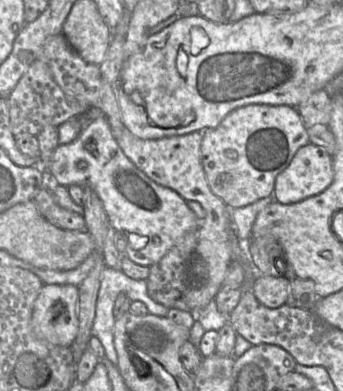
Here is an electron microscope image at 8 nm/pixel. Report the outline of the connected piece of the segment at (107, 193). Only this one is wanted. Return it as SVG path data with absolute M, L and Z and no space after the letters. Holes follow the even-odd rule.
M105 116L94 122L88 121L78 137L68 144L59 144L50 165L50 177L53 183L69 187L76 184L91 187L99 196L109 219L109 224L126 239L126 256L135 264L152 266L156 264L186 233L198 231L200 220L188 207L187 201L174 190L161 186L151 180L124 154L113 136L110 124ZM130 234L148 237L149 242L143 249L136 250L130 242Z

